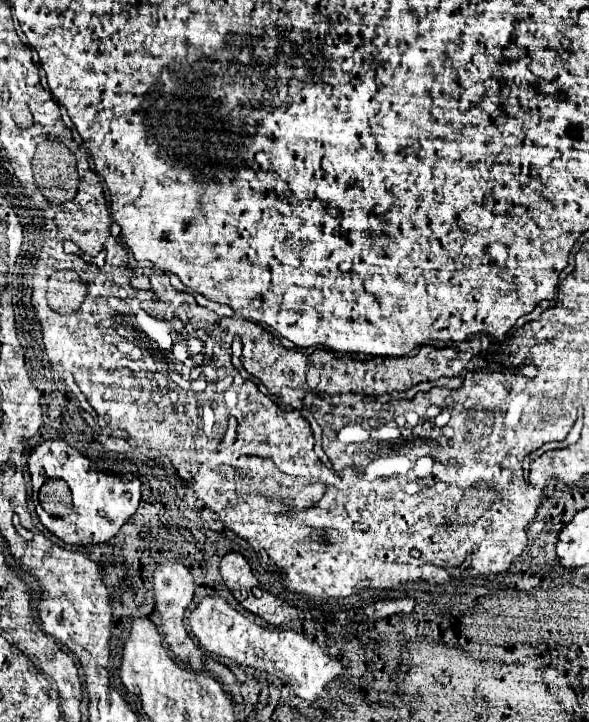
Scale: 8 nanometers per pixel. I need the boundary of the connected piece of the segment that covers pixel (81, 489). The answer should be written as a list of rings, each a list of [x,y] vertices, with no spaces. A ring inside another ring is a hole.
[[[47,440],[33,448],[29,456],[29,472],[33,487],[32,498],[37,501],[39,490],[46,480],[59,478],[65,480],[73,492],[73,504],[75,512],[69,516],[71,524],[67,530],[51,530],[57,538],[61,538],[67,544],[105,544],[111,538],[117,536],[121,526],[137,512],[139,500],[141,500],[141,482],[137,476],[129,474],[129,482],[121,476],[105,474],[91,468],[91,462],[87,456],[83,456],[79,450],[69,446],[63,440]]]

